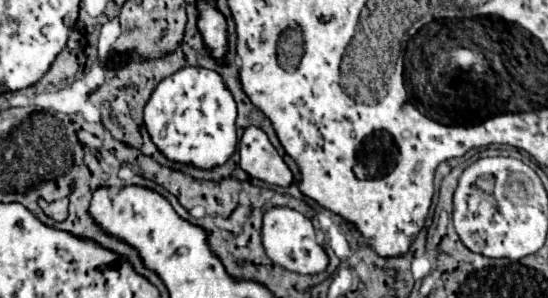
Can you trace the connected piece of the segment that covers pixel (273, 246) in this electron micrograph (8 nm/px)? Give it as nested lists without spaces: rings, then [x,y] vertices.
[[[272,208],[264,214],[264,218],[262,218],[262,242],[268,258],[280,260],[280,266],[290,270],[290,272],[313,275],[324,272],[328,266],[328,254],[316,242],[316,230],[314,230],[312,222],[304,214],[300,214],[292,208]]]

